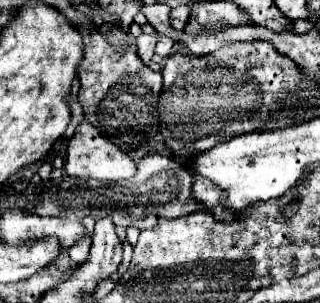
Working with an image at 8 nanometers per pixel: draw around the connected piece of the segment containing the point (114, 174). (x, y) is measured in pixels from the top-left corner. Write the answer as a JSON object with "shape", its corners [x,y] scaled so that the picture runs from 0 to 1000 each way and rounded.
{"shape":[[[263,396],[244,422],[231,455],[213,475],[213,528],[206,528],[206,568],[213,581],[238,587],[294,587],[294,594],[394,594],[425,574],[425,535],[381,502],[369,482],[356,482],[338,455],[325,455],[294,416],[281,416],[275,396]]]}

